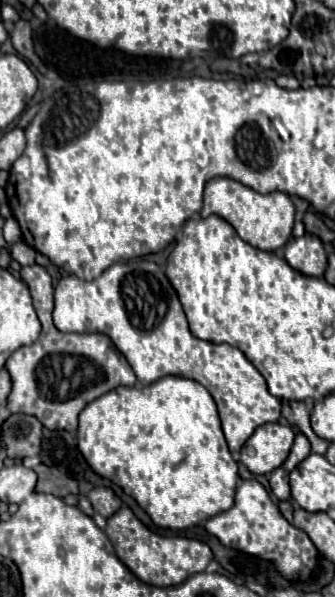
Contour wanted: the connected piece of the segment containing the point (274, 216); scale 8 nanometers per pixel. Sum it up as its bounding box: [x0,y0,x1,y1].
[200,178,294,250]

